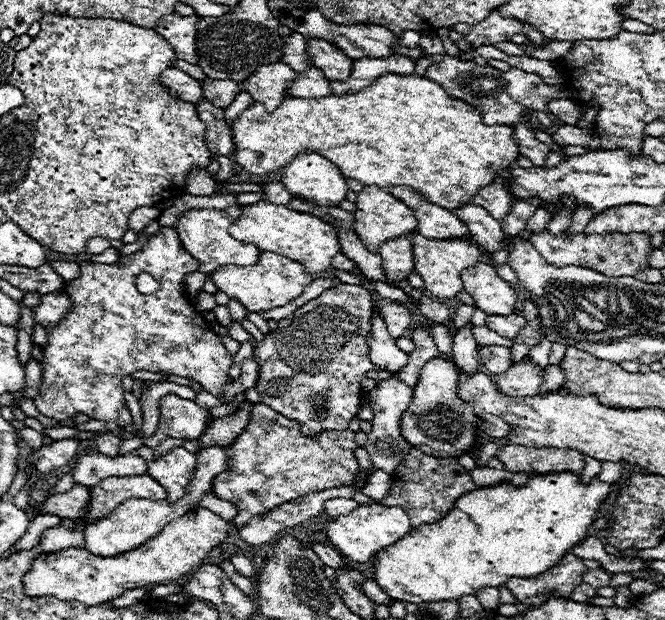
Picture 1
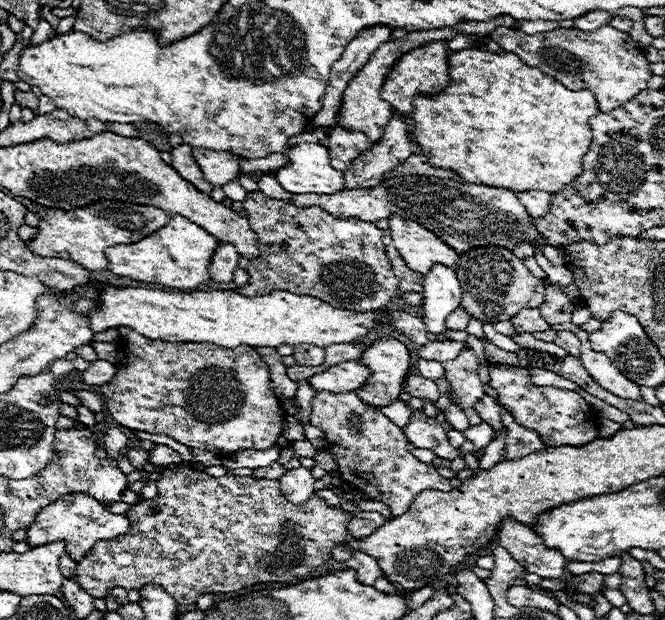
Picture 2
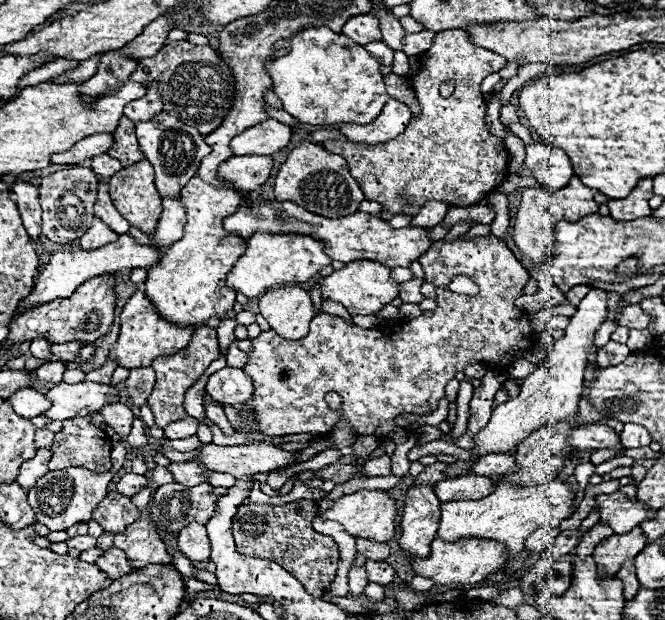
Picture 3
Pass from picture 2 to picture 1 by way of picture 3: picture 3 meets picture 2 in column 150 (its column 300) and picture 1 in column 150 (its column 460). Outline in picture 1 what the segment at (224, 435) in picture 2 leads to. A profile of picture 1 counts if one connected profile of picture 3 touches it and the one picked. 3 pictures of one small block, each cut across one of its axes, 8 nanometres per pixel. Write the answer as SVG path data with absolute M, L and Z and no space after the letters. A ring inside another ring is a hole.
M172 226L162 228L156 236L144 244L142 250L120 256L116 264L94 264L94 262L78 262L80 276L72 282L64 282L60 292L66 292L72 300L68 314L52 328L48 328L48 342L44 344L44 360L42 360L42 384L40 394L34 398L34 404L40 414L66 420L74 414L86 414L92 420L114 422L116 426L132 424L131 414L126 414L124 404L124 388L120 386L126 374L136 370L150 372L168 372L184 378L192 378L202 384L210 394L218 396L228 380L228 370L232 366L232 354L226 352L222 338L216 336L208 326L202 314L188 304L182 282L190 272L200 270L196 258L182 250L178 240L178 232ZM148 272L160 284L160 290L150 296L136 296L136 274Z

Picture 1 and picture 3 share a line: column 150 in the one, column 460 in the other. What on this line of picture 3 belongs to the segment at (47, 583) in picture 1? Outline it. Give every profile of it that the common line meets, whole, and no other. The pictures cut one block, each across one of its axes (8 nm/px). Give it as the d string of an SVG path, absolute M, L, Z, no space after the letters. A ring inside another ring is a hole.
M434 538L428 558L412 558L412 568L418 576L432 578L436 584L476 584L500 570L508 562L508 550L500 542L488 538L460 538L458 542L446 542Z

